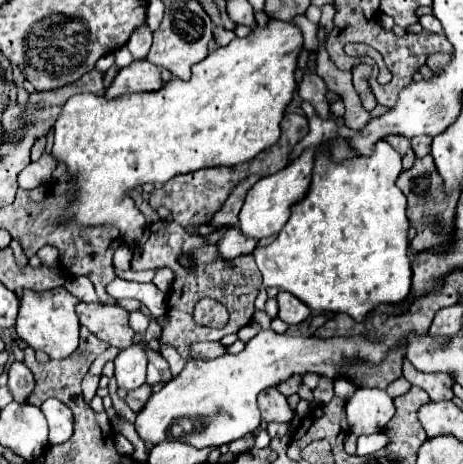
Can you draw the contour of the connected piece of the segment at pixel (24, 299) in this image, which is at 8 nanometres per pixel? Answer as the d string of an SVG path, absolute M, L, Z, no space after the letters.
M63 286L47 290L47 292L21 292L21 306L19 306L19 320L15 324L17 336L29 344L33 350L43 350L51 358L67 358L77 350L79 344L79 320L75 316L75 304L79 300L69 294Z

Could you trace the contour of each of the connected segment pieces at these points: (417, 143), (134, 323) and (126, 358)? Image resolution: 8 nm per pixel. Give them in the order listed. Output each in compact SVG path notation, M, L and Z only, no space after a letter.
M415 136L415 138L411 138L411 146L413 146L417 158L423 158L425 154L431 152L431 138L429 136Z
M139 310L129 314L129 324L131 324L131 328L133 328L133 330L147 330L149 322L151 322L151 318L149 318L147 314L139 312Z
M139 346L121 350L115 358L115 378L117 386L125 390L135 390L145 382L147 356Z

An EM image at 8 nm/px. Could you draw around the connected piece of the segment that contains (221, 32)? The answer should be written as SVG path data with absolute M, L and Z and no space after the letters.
M216 27L214 32L214 40L219 46L226 46L235 38L234 31L227 30L223 27Z

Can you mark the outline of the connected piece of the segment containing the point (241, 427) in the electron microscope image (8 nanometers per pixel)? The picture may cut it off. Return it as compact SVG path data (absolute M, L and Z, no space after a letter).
M261 330L239 354L225 354L215 360L189 360L177 378L151 394L135 418L135 430L143 442L151 442L153 446L169 440L179 440L195 448L229 444L259 428L257 394L263 388L277 386L289 376L305 372L335 378L335 368L339 368L343 354L355 356L355 352L363 360L379 360L383 358L383 344L367 344L367 340L319 340Z

